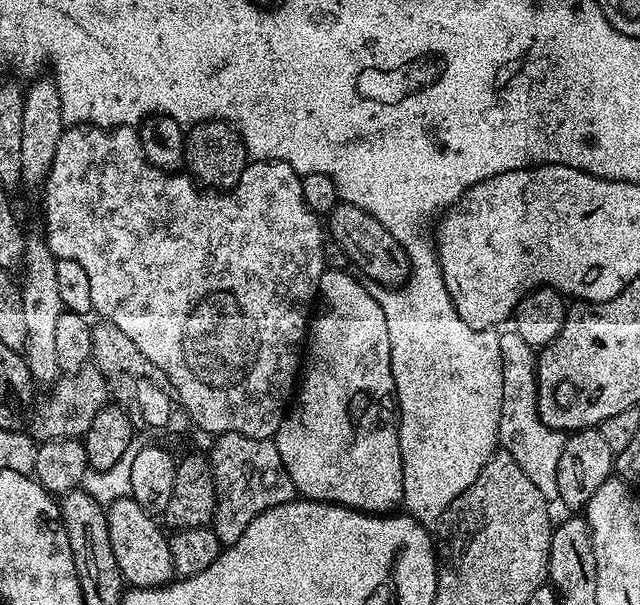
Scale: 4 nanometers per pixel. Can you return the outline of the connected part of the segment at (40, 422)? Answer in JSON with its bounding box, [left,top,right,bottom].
[28,366,108,442]

